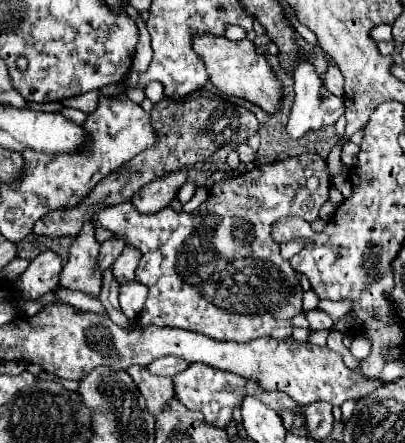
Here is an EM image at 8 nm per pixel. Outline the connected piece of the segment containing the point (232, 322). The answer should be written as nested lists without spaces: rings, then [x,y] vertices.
[[[302,154],[302,156],[296,156],[296,158],[284,158],[282,162],[274,162],[274,164],[262,164],[260,168],[254,168],[250,172],[244,172],[240,176],[234,176],[234,178],[226,178],[222,182],[216,184],[216,192],[210,192],[208,200],[204,204],[200,204],[200,208],[194,212],[194,214],[186,214],[186,212],[180,212],[176,214],[170,206],[152,214],[152,216],[144,216],[140,212],[136,212],[132,208],[130,202],[122,202],[122,204],[116,204],[116,206],[104,206],[100,210],[96,210],[96,214],[92,216],[92,222],[96,228],[106,228],[106,230],[112,230],[116,234],[116,238],[124,240],[126,246],[132,246],[136,250],[140,250],[142,258],[138,262],[138,268],[136,268],[136,280],[140,284],[144,284],[148,288],[148,298],[146,298],[146,304],[142,308],[142,312],[136,316],[140,328],[148,328],[148,326],[158,326],[158,328],[182,328],[182,330],[190,330],[190,332],[200,332],[200,334],[206,334],[214,340],[234,340],[234,342],[248,342],[248,340],[256,340],[256,338],[262,338],[262,336],[270,336],[270,338],[276,338],[276,340],[284,340],[292,334],[292,316],[300,314],[302,312],[302,288],[298,284],[298,276],[296,272],[292,270],[292,266],[288,264],[288,260],[282,258],[280,254],[280,244],[276,244],[272,240],[272,226],[280,220],[280,218],[290,218],[290,216],[300,216],[304,218],[306,222],[312,222],[318,218],[318,210],[320,206],[330,198],[330,174],[328,174],[328,168],[326,168],[326,162],[318,156],[318,154]]]

